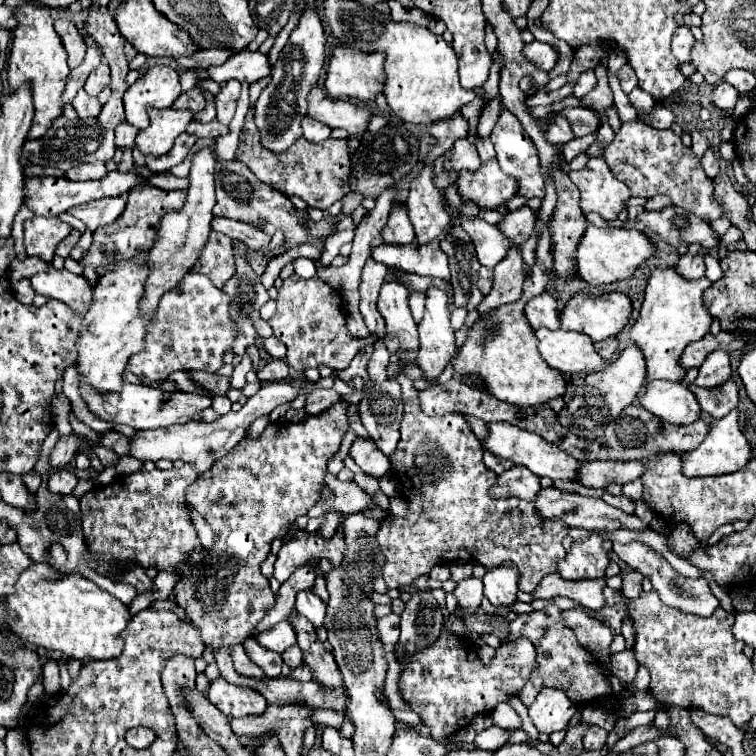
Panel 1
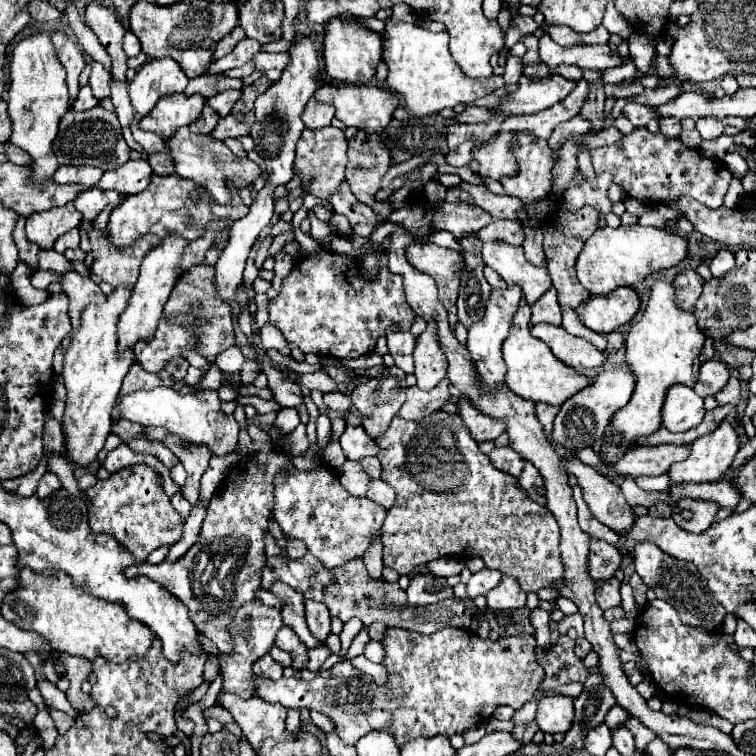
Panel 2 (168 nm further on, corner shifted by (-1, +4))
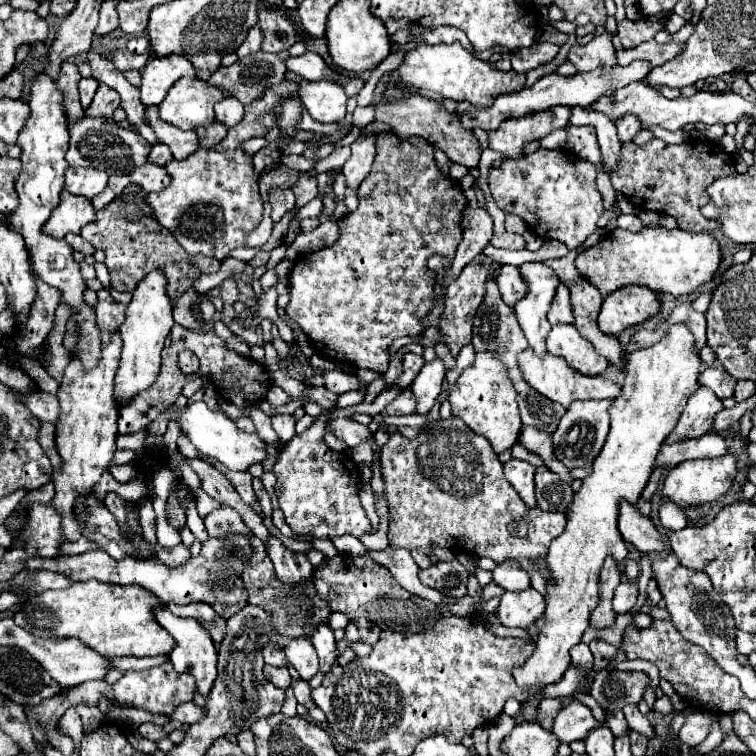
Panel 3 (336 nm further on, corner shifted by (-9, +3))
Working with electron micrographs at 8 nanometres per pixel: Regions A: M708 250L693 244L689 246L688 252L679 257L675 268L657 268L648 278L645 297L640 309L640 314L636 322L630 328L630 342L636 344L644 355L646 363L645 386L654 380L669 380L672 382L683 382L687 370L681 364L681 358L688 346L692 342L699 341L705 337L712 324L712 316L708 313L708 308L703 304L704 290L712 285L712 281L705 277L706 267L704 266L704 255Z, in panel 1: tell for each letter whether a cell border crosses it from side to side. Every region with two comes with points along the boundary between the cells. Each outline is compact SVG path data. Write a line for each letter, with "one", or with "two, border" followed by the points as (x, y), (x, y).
A: two, border (675, 268), (680, 275), (688, 279), (704, 276)

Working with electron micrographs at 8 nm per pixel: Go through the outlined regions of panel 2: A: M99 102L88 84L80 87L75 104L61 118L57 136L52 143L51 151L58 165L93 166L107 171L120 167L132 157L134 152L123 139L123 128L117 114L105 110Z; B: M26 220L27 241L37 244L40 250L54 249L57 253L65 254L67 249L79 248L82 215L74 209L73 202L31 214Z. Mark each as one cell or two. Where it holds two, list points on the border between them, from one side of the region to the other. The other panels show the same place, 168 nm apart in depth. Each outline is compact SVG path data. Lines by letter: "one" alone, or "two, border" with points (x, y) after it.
A: two, border (98, 105), (82, 111), (72, 108)
B: two, border (79, 227), (73, 227), (65, 232), (53, 244), (54, 248)

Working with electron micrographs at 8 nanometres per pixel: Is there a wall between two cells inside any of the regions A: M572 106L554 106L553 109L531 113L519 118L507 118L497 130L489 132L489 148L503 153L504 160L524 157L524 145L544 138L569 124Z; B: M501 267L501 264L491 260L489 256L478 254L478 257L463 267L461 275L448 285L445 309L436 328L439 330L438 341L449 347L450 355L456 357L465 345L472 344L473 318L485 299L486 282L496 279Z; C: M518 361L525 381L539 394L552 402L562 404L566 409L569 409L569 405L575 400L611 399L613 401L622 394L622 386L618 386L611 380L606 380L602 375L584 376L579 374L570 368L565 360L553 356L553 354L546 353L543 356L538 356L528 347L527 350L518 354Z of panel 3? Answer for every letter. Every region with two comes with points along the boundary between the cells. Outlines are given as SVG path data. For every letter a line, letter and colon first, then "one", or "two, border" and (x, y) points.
A: one
B: one
C: one

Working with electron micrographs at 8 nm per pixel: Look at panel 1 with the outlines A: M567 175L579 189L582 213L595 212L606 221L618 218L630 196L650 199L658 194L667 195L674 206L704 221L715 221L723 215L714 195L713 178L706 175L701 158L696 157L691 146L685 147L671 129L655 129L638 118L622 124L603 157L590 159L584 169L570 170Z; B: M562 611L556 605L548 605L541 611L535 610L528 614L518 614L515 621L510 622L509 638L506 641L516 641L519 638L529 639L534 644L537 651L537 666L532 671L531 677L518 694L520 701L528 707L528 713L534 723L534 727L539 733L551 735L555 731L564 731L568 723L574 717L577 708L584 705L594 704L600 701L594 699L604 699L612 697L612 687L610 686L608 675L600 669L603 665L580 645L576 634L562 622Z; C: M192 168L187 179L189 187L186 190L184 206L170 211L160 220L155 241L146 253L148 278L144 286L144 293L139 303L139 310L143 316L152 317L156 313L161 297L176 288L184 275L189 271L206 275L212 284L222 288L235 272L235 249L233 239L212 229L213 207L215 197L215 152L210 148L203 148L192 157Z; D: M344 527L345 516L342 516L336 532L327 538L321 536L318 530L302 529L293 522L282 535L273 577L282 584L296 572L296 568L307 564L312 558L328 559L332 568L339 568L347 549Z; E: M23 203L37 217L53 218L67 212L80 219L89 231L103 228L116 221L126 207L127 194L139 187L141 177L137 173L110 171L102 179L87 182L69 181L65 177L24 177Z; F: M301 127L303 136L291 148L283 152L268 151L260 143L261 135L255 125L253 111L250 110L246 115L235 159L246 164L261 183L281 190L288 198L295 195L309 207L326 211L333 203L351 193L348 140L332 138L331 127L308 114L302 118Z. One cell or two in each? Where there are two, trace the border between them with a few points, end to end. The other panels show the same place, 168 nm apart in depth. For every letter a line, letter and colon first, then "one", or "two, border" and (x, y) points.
A: two, border (603, 157), (608, 168), (626, 185), (631, 195)
B: two, border (578, 706), (559, 688), (547, 687), (543, 688), (536, 695), (528, 707)
C: two, border (212, 229), (202, 250), (191, 270)
D: one
E: two, border (125, 197), (117, 195), (90, 200), (87, 203), (72, 206), (67, 212)
F: two, border (303, 136), (311, 142), (319, 142), (328, 136), (330, 137)

